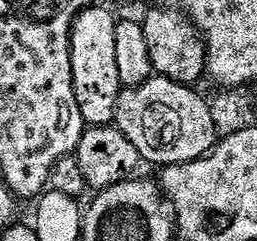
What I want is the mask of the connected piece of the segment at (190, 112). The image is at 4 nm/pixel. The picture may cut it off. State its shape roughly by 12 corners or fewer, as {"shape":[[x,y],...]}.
{"shape":[[152,76],[125,87],[114,125],[156,168],[217,145],[209,103]]}

